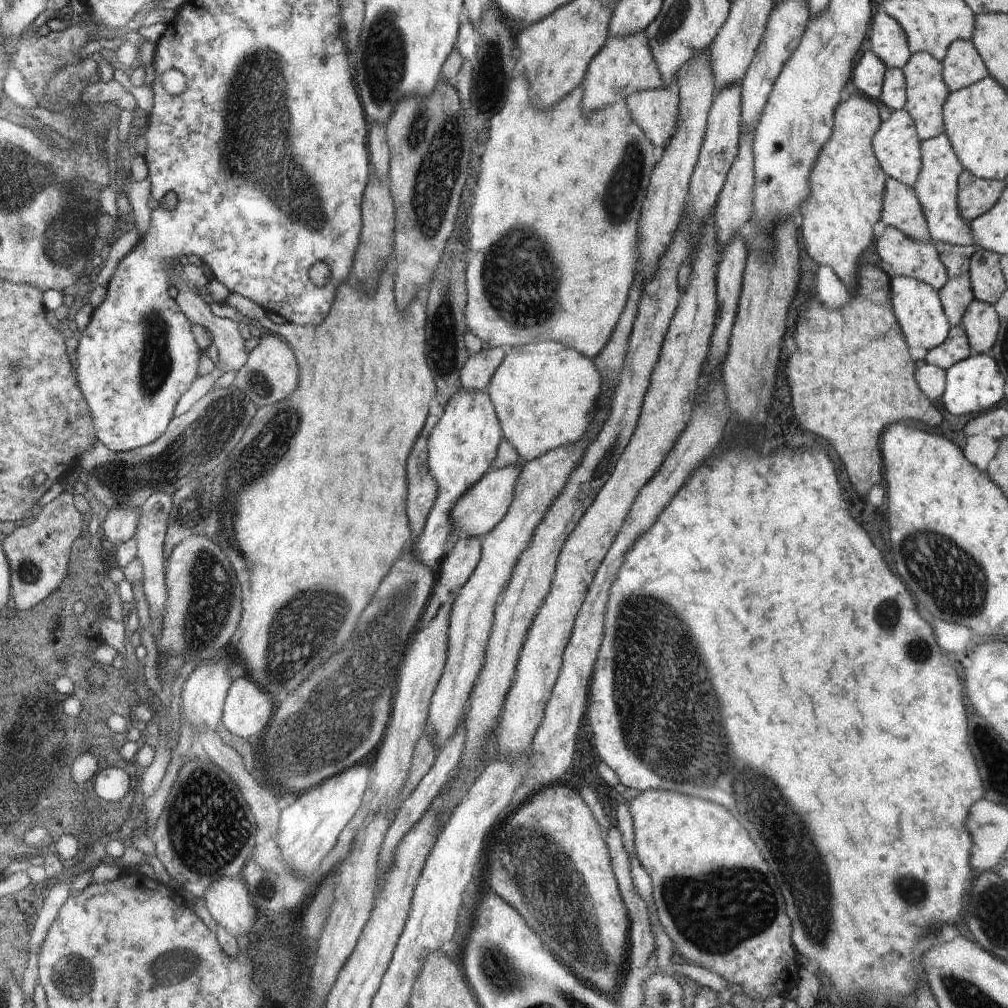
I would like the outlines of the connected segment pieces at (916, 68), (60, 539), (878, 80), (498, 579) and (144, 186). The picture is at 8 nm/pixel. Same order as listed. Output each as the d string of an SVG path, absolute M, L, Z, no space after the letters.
M926 51L911 53L909 61L902 69L905 76L906 102L903 109L914 121L920 141L931 139L945 132L942 109L949 96L949 90L943 81L943 66Z
M64 490L58 497L43 506L39 514L34 516L31 522L16 527L14 532L3 537L4 552L9 562L10 569L10 594L13 604L21 611L28 610L45 599L64 580L69 570L69 564L73 559L73 542L86 528L82 517L76 507L70 492Z
M865 51L853 72L854 86L872 100L881 97L887 66L871 51Z
M599 406L597 416L589 426L584 438L573 445L552 449L542 456L527 461L522 466L516 486L516 498L504 515L504 520L482 538L481 557L472 576L464 583L451 604L448 629L447 661L442 676L431 696L426 723L428 733L439 748L456 730L463 717L464 708L473 691L486 656L487 642L490 636L495 604L498 596L506 588L519 554L529 545L534 529L547 513L551 502L563 491L564 484L576 470L583 457L587 444L591 443L603 425L610 407Z
M147 178L141 181L130 180L124 186L124 192L132 205L140 238L143 238L143 234L148 230L151 219L151 209L147 203L151 198L150 186Z

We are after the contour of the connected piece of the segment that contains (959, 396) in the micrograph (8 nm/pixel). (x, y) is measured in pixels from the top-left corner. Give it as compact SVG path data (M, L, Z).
M986 353L971 354L968 358L954 363L945 370L946 386L942 400L944 408L954 416L980 414L1002 402L1005 378L998 370L996 361Z

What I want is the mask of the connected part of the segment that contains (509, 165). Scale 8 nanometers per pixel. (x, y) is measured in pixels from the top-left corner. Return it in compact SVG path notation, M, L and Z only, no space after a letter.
M518 68L517 73L510 81L506 100L504 106L489 120L489 129L482 135L484 137L483 146L481 146L480 153L480 168L478 168L478 180L476 180L476 190L474 190L474 200L471 200L470 208L468 209L467 218L470 222L467 232L468 238L468 250L470 250L470 260L466 265L466 286L467 290L467 303L465 306L465 321L468 330L477 335L479 339L484 342L488 342L493 347L510 348L510 346L520 346L520 344L528 344L528 342L534 342L536 338L538 340L552 340L554 342L566 342L566 346L572 346L574 350L581 352L586 358L593 360L601 353L601 350L609 344L617 325L620 322L621 314L625 310L625 305L628 304L628 298L630 290L632 290L633 282L635 281L636 272L638 270L639 252L637 249L640 238L640 216L644 209L645 198L648 194L648 186L652 172L657 166L657 162L661 160L656 154L654 154L654 143L645 135L645 131L638 126L638 123L633 119L633 115L630 114L629 107L627 105L627 98L624 96L618 96L614 101L614 106L606 106L606 110L598 110L598 114L588 114L584 118L584 112L580 108L580 100L582 100L583 86L580 84L578 88L574 89L574 94L570 94L570 98L566 98L566 102L562 102L562 106L554 106L554 110L543 111L538 110L534 106L532 99L529 97L529 79L524 74L524 70Z

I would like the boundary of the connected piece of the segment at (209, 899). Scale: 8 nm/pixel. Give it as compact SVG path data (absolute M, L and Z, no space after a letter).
M222 876L204 894L210 916L236 937L239 932L250 932L256 919L248 891L241 879Z

